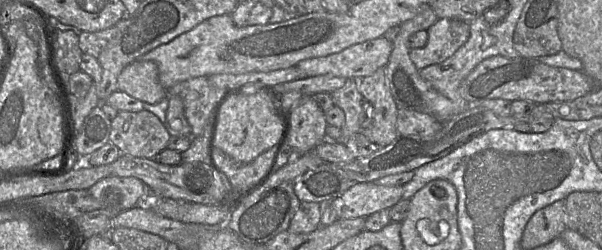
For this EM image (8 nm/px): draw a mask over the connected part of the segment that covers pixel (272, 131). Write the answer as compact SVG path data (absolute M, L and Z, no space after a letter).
M267 93L233 95L220 108L213 150L219 149L237 162L250 163L261 153L273 150L279 142L281 131L282 123L274 113Z

